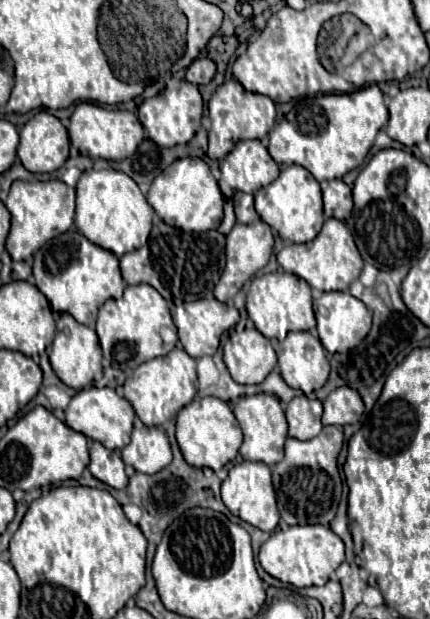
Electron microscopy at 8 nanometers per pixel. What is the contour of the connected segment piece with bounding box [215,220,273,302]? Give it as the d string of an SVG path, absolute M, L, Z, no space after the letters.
M263 220L255 224L235 224L231 234L227 236L227 264L221 274L219 284L215 286L215 298L219 302L233 298L243 288L243 284L269 262L271 250L273 250L273 234L271 234L269 224L265 224Z

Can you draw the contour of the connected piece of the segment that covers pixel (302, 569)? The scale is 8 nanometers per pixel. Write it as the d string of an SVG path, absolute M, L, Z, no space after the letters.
M323 524L277 528L259 550L259 564L263 566L263 570L273 578L293 584L297 588L323 586L343 560L345 560L343 540L329 526Z

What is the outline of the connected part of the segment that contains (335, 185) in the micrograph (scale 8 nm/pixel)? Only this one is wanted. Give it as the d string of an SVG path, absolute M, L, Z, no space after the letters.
M343 180L323 182L323 204L325 204L325 214L329 218L345 220L353 208L351 188Z

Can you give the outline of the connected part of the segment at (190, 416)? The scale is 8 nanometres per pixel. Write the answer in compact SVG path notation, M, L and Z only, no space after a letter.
M209 396L209 398L193 400L177 414L177 442L181 446L187 464L197 468L207 466L217 472L237 456L239 446L243 442L243 432L227 402Z

